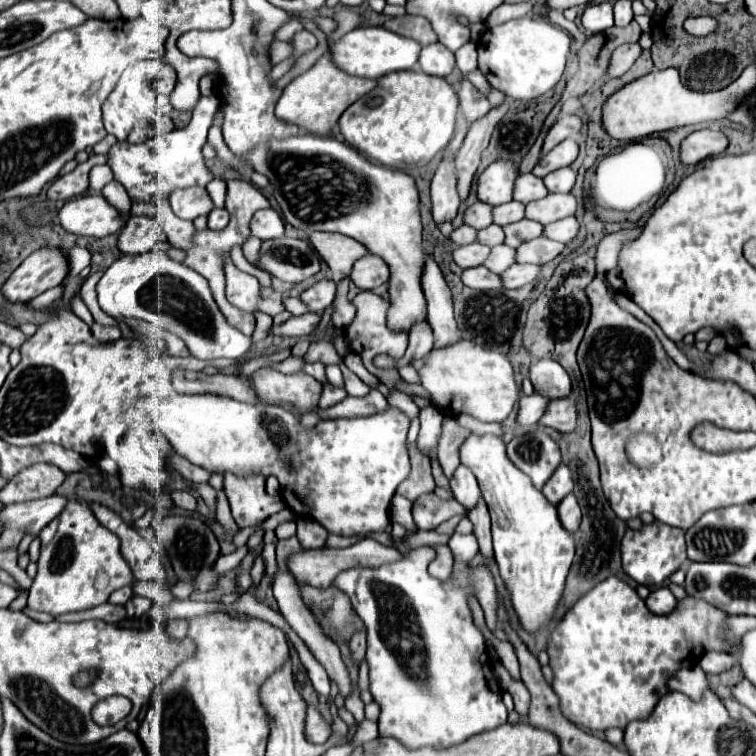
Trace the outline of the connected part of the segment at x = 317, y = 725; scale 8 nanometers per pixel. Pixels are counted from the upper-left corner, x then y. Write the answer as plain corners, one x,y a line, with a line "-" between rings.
309,706
307,708
307,722
305,722
305,736
309,742
313,744
323,744
327,742
327,738
331,736
331,726
327,722
323,722
321,714

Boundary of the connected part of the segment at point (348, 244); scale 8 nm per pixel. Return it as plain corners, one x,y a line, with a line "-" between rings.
309,232
309,242
317,250
317,254
327,262
335,282
339,282
345,274
351,272
355,260
367,254
367,248
363,248
363,244
343,234

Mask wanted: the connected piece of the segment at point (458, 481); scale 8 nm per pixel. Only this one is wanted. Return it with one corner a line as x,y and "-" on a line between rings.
459,466
455,470
455,476
451,478
451,490
455,494
455,500
465,508
465,510
473,510
477,506
477,502
481,500
481,492
477,486
477,480
473,476
473,472
469,468

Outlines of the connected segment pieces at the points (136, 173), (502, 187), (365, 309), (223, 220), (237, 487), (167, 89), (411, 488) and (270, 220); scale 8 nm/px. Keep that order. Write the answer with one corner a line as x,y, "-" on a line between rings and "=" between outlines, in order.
203,96
193,110
191,124
183,130
173,130
167,136
155,136
141,144
115,142
107,152
107,166
113,170
113,178
123,184
133,202
167,202
169,194
177,188
207,186
213,180
213,172
207,168
201,154
207,142
207,130
219,108
217,96
=
497,160
487,166
477,178
477,198
485,204
497,206
511,200
511,188
517,180
517,164
=
359,292
359,294
353,298
353,306
357,308
355,318
353,318
353,322
343,330
343,334
345,334
347,340
349,340
349,348
351,348
351,352
355,352
357,356
361,356
363,366
365,366
371,374
375,374
375,376
393,392
393,390
397,390
397,384
401,382
399,372
397,372
397,370
379,370
379,368
375,368
375,366
373,366
373,358
375,358
377,354
381,354
381,352
383,352
383,354
389,354
389,356
393,356
393,358
403,356
403,352
405,352
405,348
407,348
407,334
393,334
393,332
387,328
385,316
387,316
389,302
383,300
381,296
377,296
377,294
373,294
373,292
=
214,208
209,212
207,218
209,218
207,224
209,224
211,230
223,230
229,222
229,212
225,208
=
225,474
223,478
225,478
223,492
231,506
231,514
241,528
255,526
265,518
269,518
271,514
285,508
281,496
269,496
265,492
263,476
251,476
243,480
243,478
=
163,64
161,74
159,74
159,76
157,76
157,80
153,82
153,88
157,90
157,94
165,94
165,96
169,96
169,94
173,92
175,84
177,84
177,76
175,76
173,66
=
411,446
409,448
409,456
411,456
411,472
407,476
407,480
403,480
397,488
397,494
409,498
411,502
415,498
419,498
421,494
433,492
435,490
435,482
431,476
431,464
427,456
421,456
421,452
=
273,208
257,210
251,218
251,234
261,238
261,240
271,240
271,238
281,238
283,236
283,220

